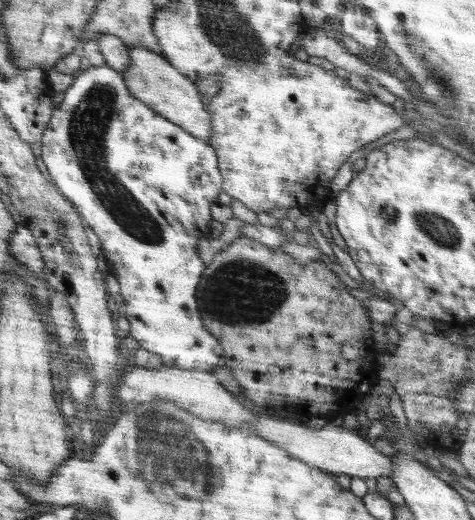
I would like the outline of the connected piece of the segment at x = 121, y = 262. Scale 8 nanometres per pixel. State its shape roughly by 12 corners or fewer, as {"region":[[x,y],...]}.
{"region":[[85,66],[38,162],[81,209],[130,335],[224,349],[195,292],[219,155]]}

